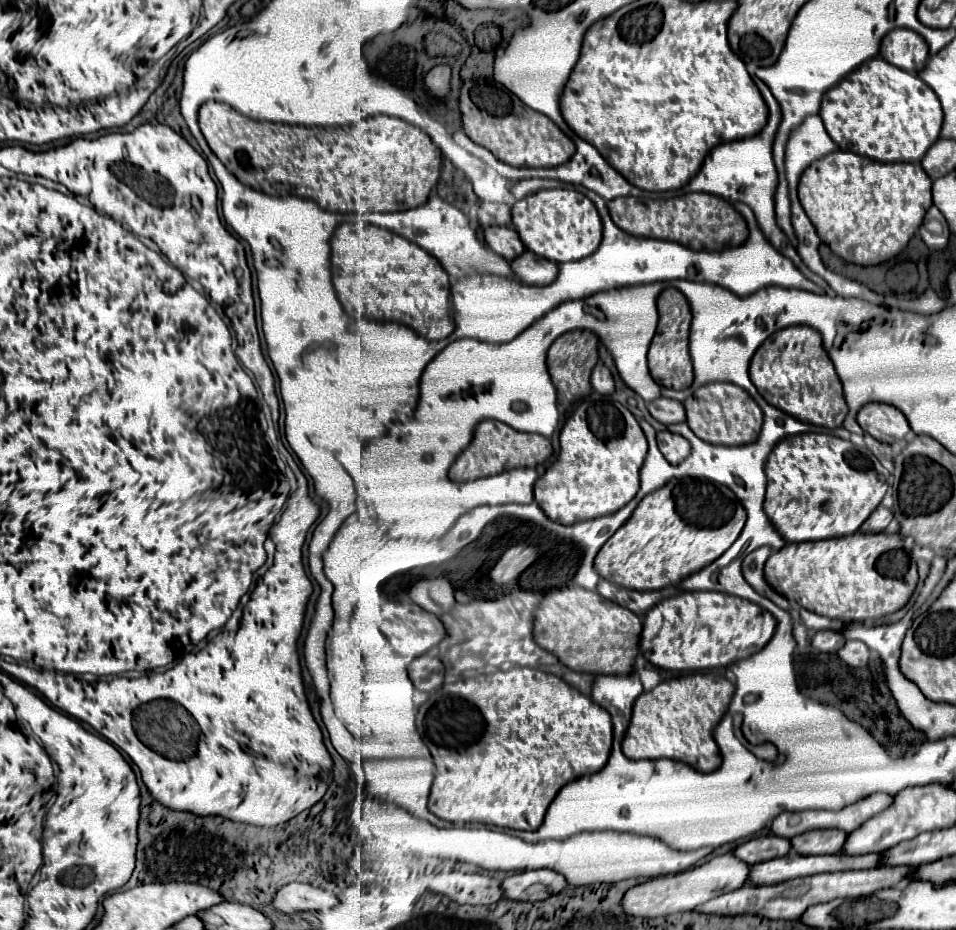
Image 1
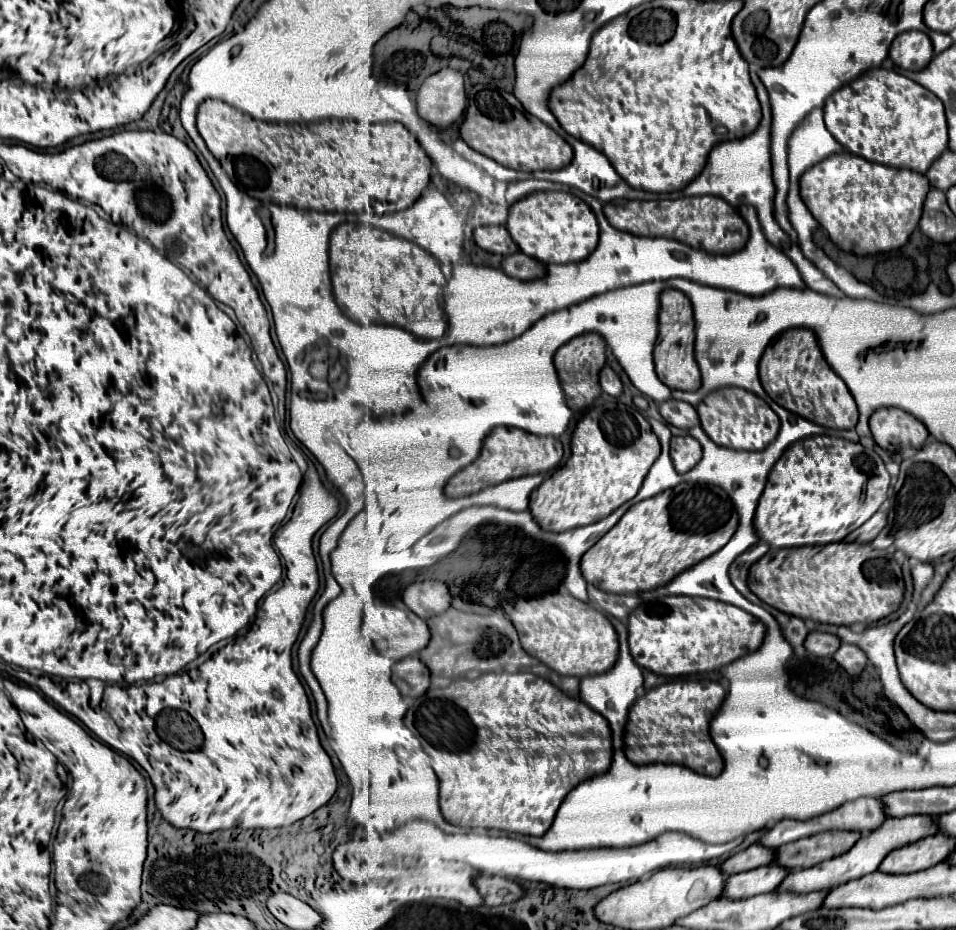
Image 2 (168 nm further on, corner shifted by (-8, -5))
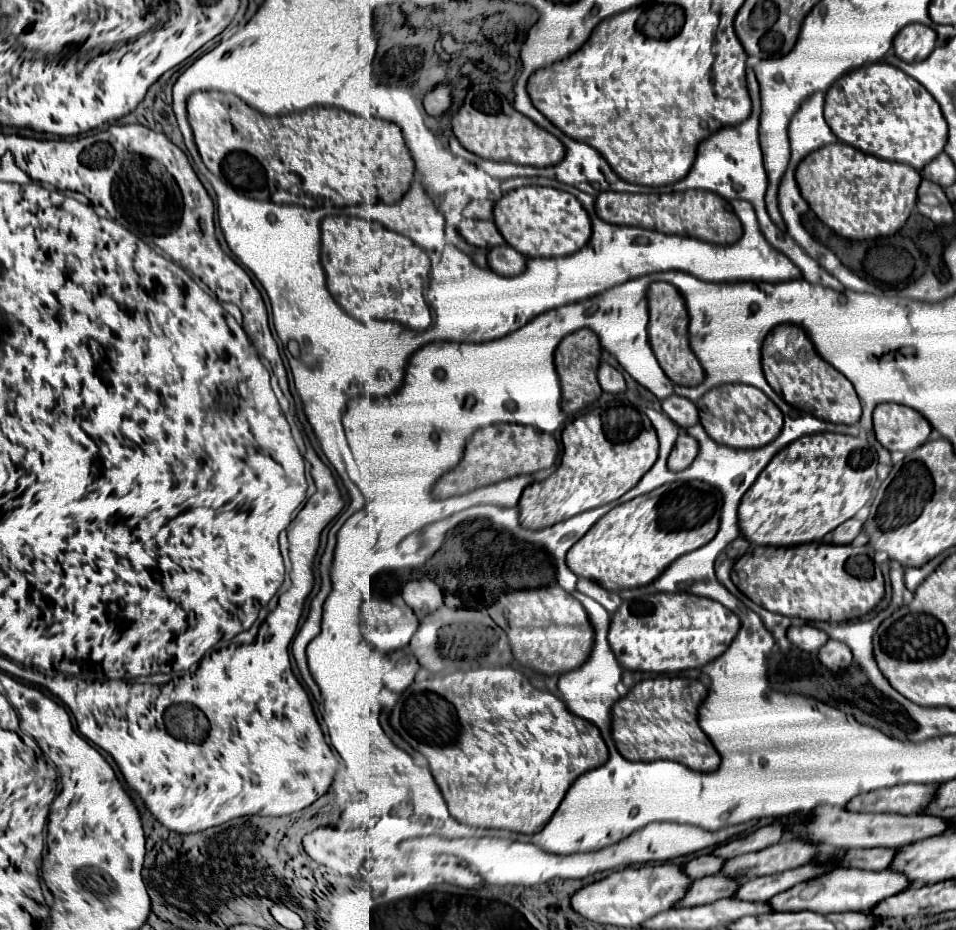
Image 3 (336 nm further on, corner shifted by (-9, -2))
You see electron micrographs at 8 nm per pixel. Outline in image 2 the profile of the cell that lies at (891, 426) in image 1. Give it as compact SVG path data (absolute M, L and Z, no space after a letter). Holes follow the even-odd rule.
M892 407L878 409L872 413L870 431L876 443L890 453L902 447L918 449L928 437L926 427L916 417L912 417L902 409L892 409Z

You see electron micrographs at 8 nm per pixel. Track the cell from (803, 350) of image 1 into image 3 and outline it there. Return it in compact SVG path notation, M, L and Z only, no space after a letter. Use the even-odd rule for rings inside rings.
M795 324L775 326L761 350L763 372L769 386L791 406L809 412L811 416L833 422L833 424L857 424L861 418L861 402L855 394L853 384L827 364L813 348L805 330Z

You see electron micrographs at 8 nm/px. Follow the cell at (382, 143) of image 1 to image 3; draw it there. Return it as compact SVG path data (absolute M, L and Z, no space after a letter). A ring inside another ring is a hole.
M217 90L193 92L187 100L187 116L203 164L213 176L227 184L233 182L233 188L247 198L299 204L305 208L317 208L325 202L335 206L373 206L377 202L397 202L397 198L409 190L413 178L415 166L401 136L401 128L381 118L367 120L339 108L309 108L289 116L265 116L235 94Z

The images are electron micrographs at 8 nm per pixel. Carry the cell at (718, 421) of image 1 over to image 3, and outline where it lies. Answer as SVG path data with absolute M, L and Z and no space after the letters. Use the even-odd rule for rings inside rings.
M723 384L709 390L699 402L699 422L717 442L731 448L759 448L773 442L783 428L781 410L757 388L747 384Z

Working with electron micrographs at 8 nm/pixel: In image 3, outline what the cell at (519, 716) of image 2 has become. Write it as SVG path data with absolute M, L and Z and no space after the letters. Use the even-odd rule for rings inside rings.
M505 666L505 668L477 668L477 670L469 670L469 672L451 672L445 676L433 676L421 682L413 682L407 690L403 690L399 702L395 704L391 718L389 718L391 726L395 728L395 732L417 752L421 752L431 768L431 774L437 782L437 786L441 788L441 794L449 806L449 812L455 820L459 820L461 824L467 826L477 826L477 828L505 828L511 832L521 832L521 834L535 834L539 832L553 816L553 812L557 810L557 806L561 804L565 792L569 790L569 786L587 770L593 770L601 764L607 762L609 752L607 746L597 730L597 726L593 726L591 722L577 718L575 714L571 714L567 710L567 706L561 702L561 698L557 698L555 694L547 692L547 690L537 690L535 686L531 686L531 682L515 668Z

